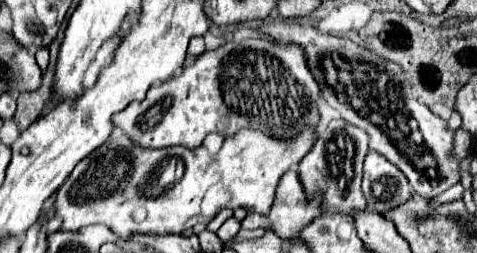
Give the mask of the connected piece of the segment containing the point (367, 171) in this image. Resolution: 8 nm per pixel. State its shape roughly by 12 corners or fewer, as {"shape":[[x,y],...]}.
{"shape":[[369,151],[367,207],[385,213],[411,197],[405,173]]}

